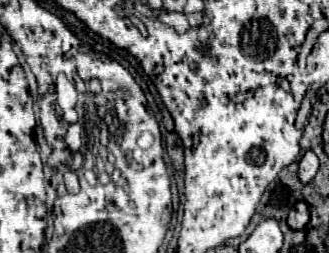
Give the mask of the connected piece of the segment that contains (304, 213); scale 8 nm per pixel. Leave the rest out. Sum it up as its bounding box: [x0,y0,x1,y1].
[287,201,309,229]

